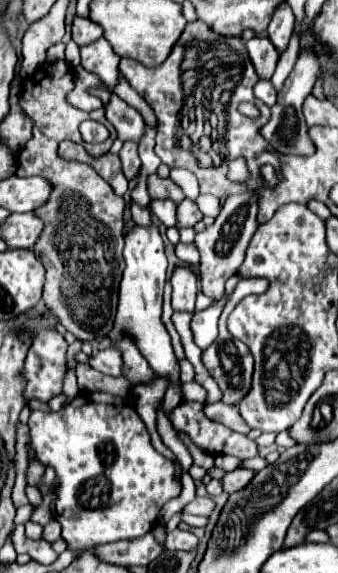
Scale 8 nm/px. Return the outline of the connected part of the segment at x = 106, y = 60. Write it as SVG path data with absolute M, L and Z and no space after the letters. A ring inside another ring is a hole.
M100 38L92 46L80 48L80 56L82 56L82 66L88 72L96 74L106 90L114 92L120 78L120 70L118 70L120 56L114 54L112 46L104 38Z

